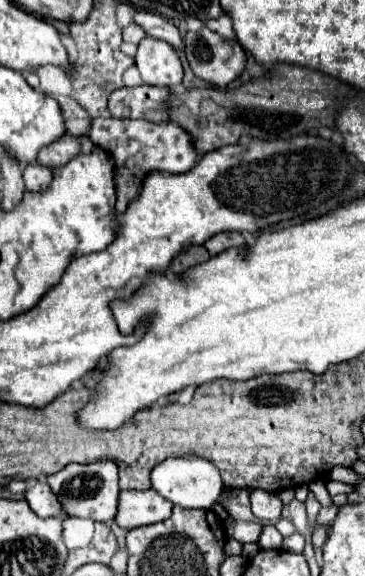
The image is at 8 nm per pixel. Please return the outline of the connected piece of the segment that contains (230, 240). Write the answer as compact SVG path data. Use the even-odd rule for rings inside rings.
M220 232L218 236L212 236L210 240L204 242L204 248L214 256L226 248L232 248L232 246L246 246L246 240L242 238L240 232Z

